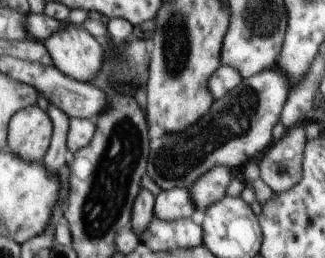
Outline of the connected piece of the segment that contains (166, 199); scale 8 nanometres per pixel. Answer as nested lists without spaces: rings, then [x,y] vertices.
[[[171,188],[155,197],[153,214],[162,220],[178,220],[193,216],[196,207],[190,189]]]

